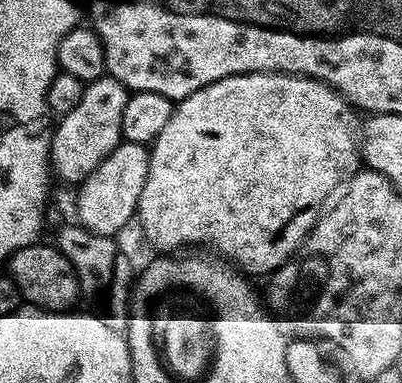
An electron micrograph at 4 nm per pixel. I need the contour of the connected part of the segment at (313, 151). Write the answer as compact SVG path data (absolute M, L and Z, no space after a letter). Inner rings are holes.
M279 71L231 75L222 81L214 81L200 91L195 91L190 97L179 100L175 104L170 121L166 121L166 129L162 129L162 133L150 147L152 160L148 166L146 185L142 189L138 208L138 223L140 219L140 227L144 230L145 237L160 251L176 251L187 243L212 243L218 254L229 259L225 259L229 264L237 268L245 267L240 269L249 276L267 276L277 271L304 242L308 232L316 224L318 212L325 206L324 198L336 186L339 188L357 170L358 135L357 132L356 135L352 132L348 111L350 112L349 104L333 87L328 87L318 79L308 79L305 75L282 75Z

